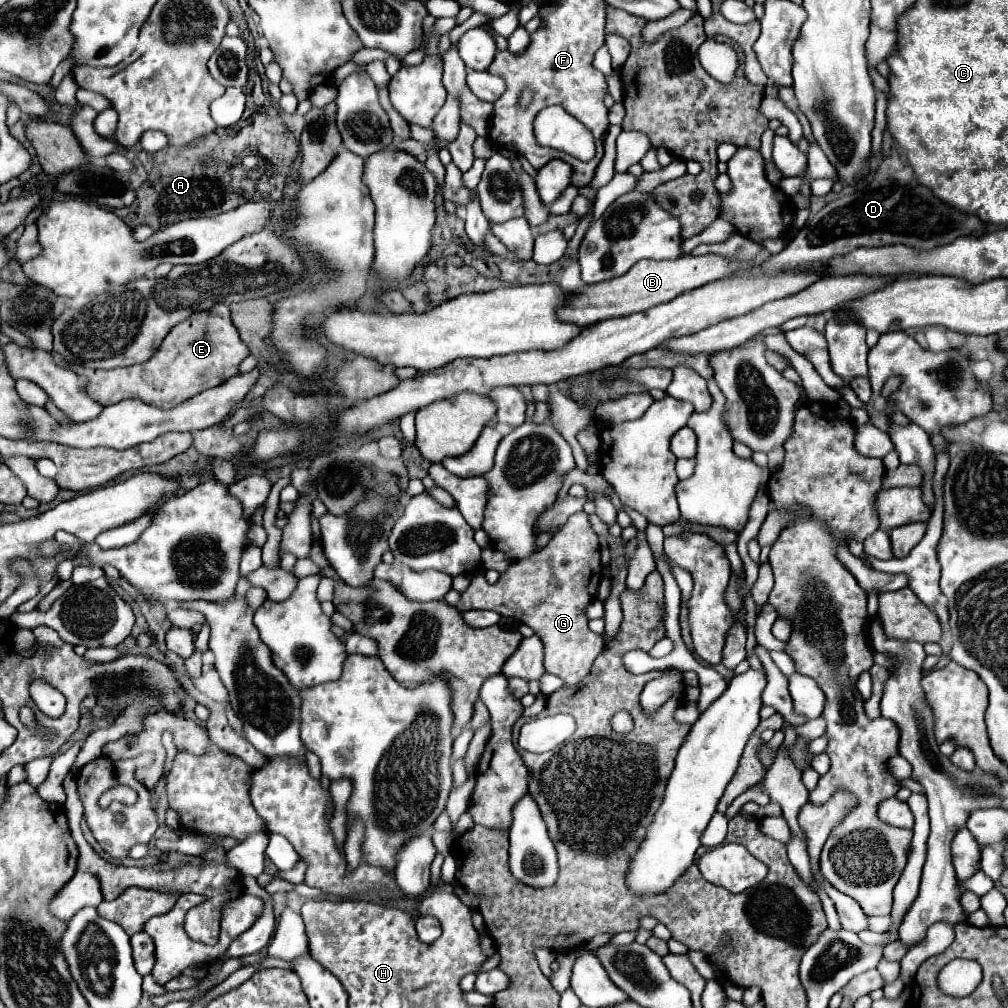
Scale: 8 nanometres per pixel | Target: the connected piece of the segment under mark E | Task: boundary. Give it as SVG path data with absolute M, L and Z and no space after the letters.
M217 303L209 311L197 311L195 315L187 317L183 323L175 325L173 331L163 339L159 351L155 351L153 359L143 365L129 365L119 369L87 369L87 367L73 367L77 373L87 375L89 385L87 391L95 395L95 399L103 401L105 405L119 403L123 399L141 399L149 405L171 409L199 391L217 387L233 377L239 369L239 363L249 355L247 345L241 341L233 321L229 307Z

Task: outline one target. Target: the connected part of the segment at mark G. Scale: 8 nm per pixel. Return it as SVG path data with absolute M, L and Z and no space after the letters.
M575 513L565 523L565 527L553 535L553 539L541 551L533 553L527 559L511 563L511 567L501 573L495 585L489 585L485 579L485 571L477 571L471 579L471 585L461 593L459 603L455 605L459 611L469 609L491 609L501 613L503 617L513 617L519 623L529 625L535 635L541 637L545 645L545 669L551 675L561 677L567 685L577 685L591 669L595 657L603 651L604 639L601 635L591 633L587 627L589 619L585 615L587 605L593 601L597 593L597 583L601 581L601 553L599 553L599 537L591 529L587 513Z

